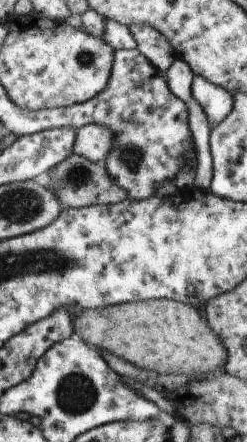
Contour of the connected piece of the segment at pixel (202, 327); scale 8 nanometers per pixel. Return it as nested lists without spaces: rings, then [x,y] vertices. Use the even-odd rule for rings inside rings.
[[[167,298],[77,310],[72,312],[76,314],[72,320],[72,331],[97,349],[119,347],[107,351],[145,371],[201,376],[215,373],[217,369],[221,371],[227,350],[198,310],[194,305]]]

